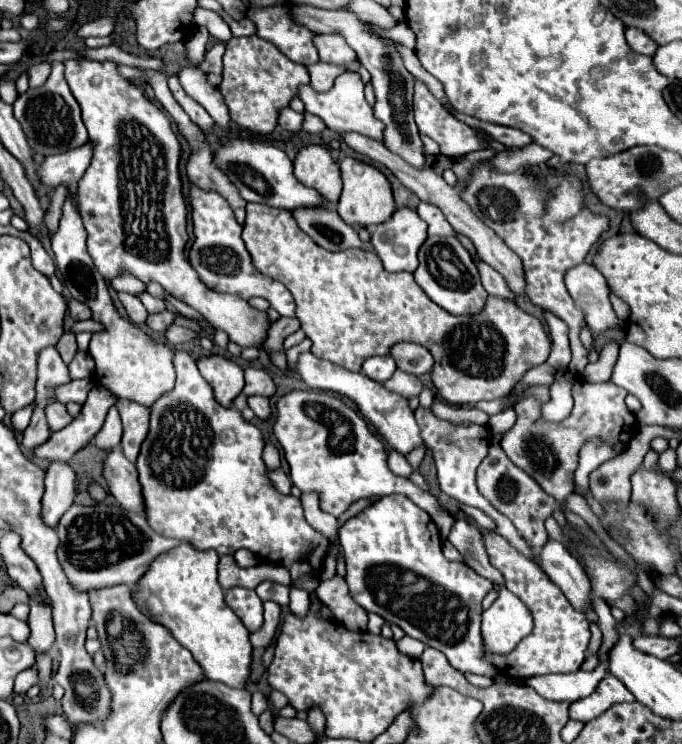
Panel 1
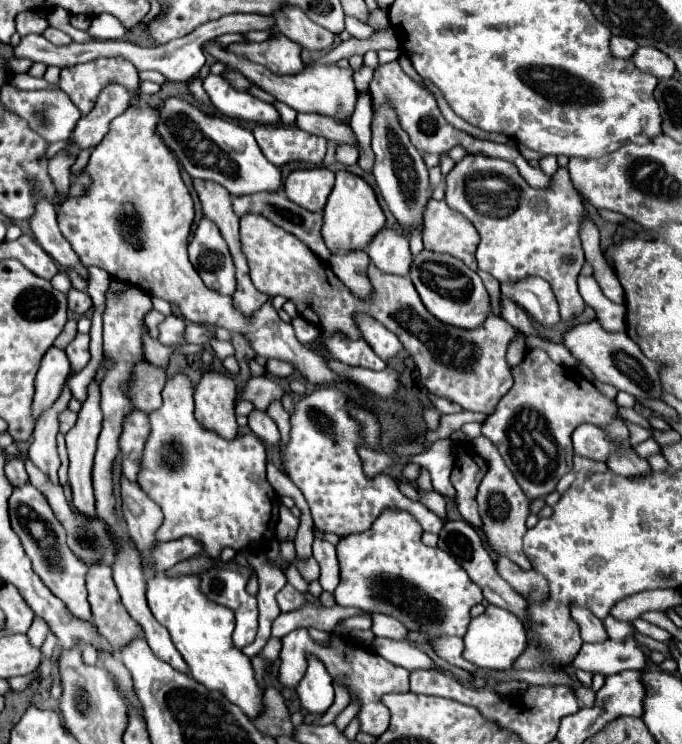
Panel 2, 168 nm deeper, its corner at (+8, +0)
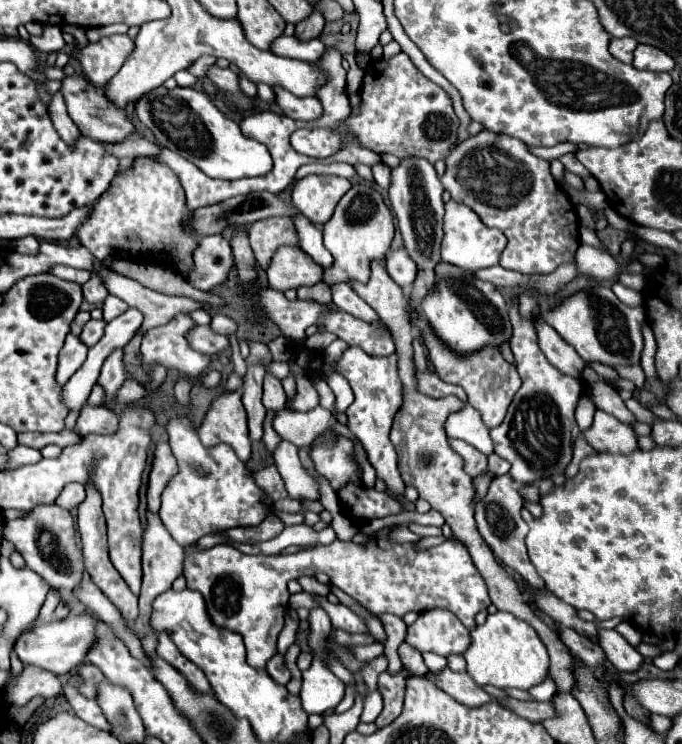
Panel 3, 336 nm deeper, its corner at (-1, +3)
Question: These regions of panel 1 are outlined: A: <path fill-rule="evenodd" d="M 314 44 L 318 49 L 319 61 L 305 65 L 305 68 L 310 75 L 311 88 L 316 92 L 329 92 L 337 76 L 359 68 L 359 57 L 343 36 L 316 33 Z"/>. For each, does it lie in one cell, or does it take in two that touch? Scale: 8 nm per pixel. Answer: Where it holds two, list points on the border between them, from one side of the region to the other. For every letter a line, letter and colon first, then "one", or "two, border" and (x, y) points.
A: two, border (319, 61), (333, 63), (345, 70)

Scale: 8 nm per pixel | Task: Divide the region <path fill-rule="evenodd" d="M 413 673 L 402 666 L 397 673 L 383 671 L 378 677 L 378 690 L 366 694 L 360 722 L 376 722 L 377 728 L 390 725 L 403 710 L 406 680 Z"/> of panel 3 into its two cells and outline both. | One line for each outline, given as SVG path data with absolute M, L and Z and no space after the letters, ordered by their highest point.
M404 666L394 674L387 670L379 674L378 691L383 698L384 707L376 719L377 728L390 725L394 719L401 715L404 706L406 680L412 676L413 673Z
M378 690L372 691L371 694L366 694L364 699L363 711L360 715L360 722L376 722L376 719L382 712L383 707L383 698L381 698Z

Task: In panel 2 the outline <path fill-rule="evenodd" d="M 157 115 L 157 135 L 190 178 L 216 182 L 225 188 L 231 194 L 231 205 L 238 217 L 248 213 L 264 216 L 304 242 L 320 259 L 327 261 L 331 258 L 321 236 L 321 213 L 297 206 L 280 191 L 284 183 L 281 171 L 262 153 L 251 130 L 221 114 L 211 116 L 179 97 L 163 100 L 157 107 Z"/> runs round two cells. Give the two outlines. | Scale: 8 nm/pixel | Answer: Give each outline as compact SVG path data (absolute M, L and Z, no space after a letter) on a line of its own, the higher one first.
M168 97L157 107L157 135L164 142L165 147L176 157L179 166L188 172L190 178L216 182L226 189L231 197L257 194L258 192L280 191L282 182L281 171L274 166L262 153L256 143L251 130L247 130L240 122L227 119L221 114L211 116L203 112L202 108L192 105L191 102L179 97Z
M282 191L258 192L257 194L231 197L231 205L238 217L248 213L264 216L269 222L277 224L277 226L284 228L284 231L290 232L290 234L304 242L320 259L327 261L331 258L331 252L328 251L328 248L325 248L324 240L321 236L321 224L323 221L321 213L309 212L309 210L297 206L297 204L288 200Z

